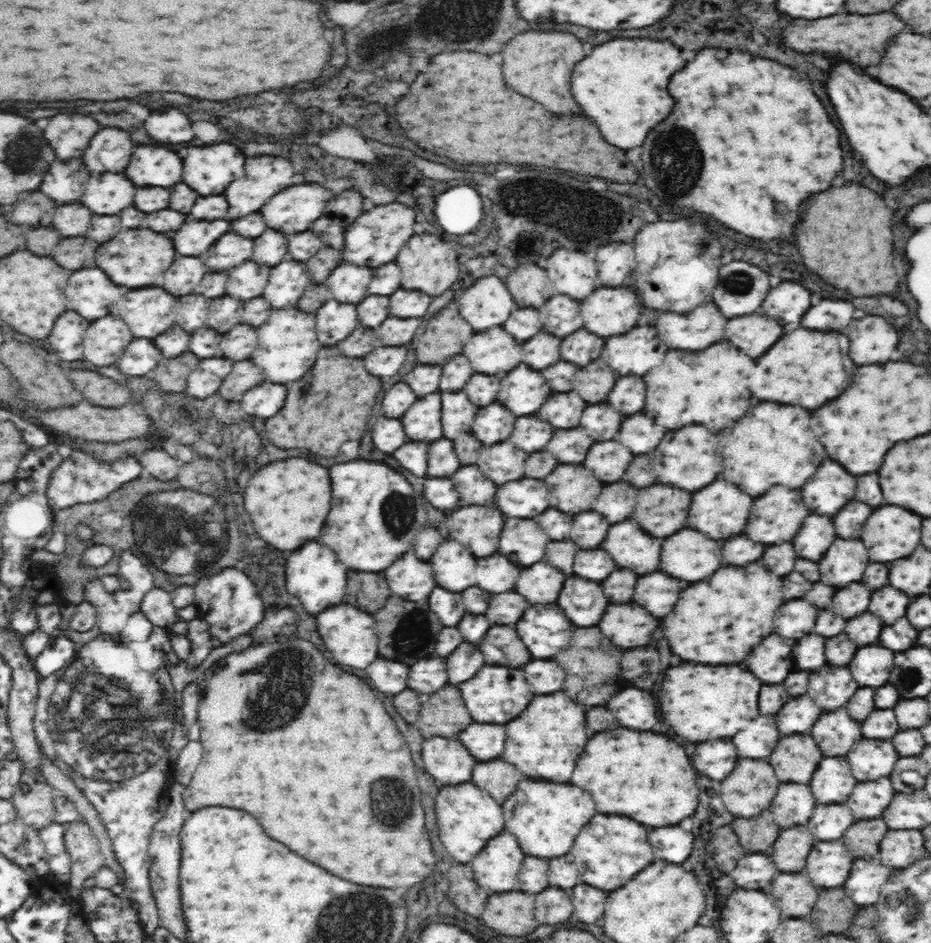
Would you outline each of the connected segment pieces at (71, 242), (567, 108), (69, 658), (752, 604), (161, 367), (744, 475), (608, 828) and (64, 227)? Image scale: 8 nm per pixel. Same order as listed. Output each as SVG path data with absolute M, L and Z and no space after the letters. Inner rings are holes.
M66 238L66 244L56 246L52 252L54 260L70 270L82 270L84 266L96 266L94 264L94 252L98 244L94 240L86 238Z
M524 32L506 44L502 54L506 60L504 80L510 88L536 102L542 102L548 112L580 112L576 100L570 94L572 66L584 58L582 44L576 36L568 32ZM528 62L534 62L536 66L528 66Z
M66 636L53 637L35 658L35 669L41 678L60 676L65 669L77 665L75 644Z
M756 562L744 568L720 568L708 582L696 582L680 594L676 608L662 620L664 636L672 652L688 662L736 664L774 632L774 614L782 604L782 578Z
M184 352L180 358L162 360L154 370L152 378L166 392L186 392L188 376L198 366L198 358L192 352Z
M760 402L754 406L742 420L738 420L734 426L722 432L726 438L724 444L724 480L740 486L750 496L760 496L766 490L770 490L776 484L788 486L788 488L800 488L804 482L816 472L816 468L822 464L826 452L824 446L816 440L816 436L810 430L810 412L806 412L802 406L784 406L774 402Z
M596 814L592 822L588 822L588 826L584 826L584 830L578 834L570 854L574 856L582 882L600 890L616 890L652 862L654 850L648 842L646 828L638 822L624 816Z
M64 204L54 212L54 226L60 236L86 236L92 212L82 204Z

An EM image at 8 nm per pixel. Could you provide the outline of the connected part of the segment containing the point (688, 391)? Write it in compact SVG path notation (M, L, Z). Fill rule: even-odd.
M718 344L698 352L670 350L664 362L644 376L648 390L644 414L666 428L682 428L690 424L726 428L752 406L744 372L750 372L754 364L756 362L746 356L744 350L736 346L732 348L730 344Z

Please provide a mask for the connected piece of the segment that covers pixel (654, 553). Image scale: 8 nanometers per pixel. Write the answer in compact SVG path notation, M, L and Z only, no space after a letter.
M626 520L620 524L614 524L608 530L606 540L600 544L618 566L626 566L632 572L644 576L650 572L656 572L660 562L660 538L652 538L650 534L642 532L642 528L634 520Z

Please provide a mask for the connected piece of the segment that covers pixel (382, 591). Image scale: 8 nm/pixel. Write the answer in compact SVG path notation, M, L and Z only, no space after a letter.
M348 572L348 604L356 604L360 608L364 608L366 604L382 604L386 602L388 594L390 590L386 578L380 572Z

